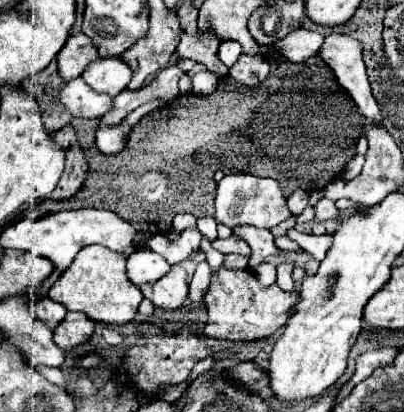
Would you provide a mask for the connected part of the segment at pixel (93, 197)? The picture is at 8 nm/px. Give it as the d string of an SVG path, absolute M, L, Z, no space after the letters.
M277 52L267 54L267 60L271 64L269 80L265 80L265 84L259 84L257 88L245 88L243 84L237 84L231 76L225 76L219 80L215 92L209 96L183 94L175 98L171 104L165 104L163 108L157 108L151 114L143 116L129 134L125 150L117 156L105 156L97 152L93 144L95 120L73 118L79 142L83 150L89 152L87 180L83 188L69 200L43 200L35 206L37 210L29 210L27 216L39 218L65 208L109 208L137 228L139 246L145 246L149 236L167 234L175 214L189 212L197 218L213 216L209 204L215 198L213 174L217 170L223 170L225 174L249 172L273 178L281 184L285 198L289 198L299 188L305 192L325 188L333 178L341 176L345 162L349 162L357 154L355 146L359 136L365 132L365 116L357 110L349 94L339 86L331 68L319 58L319 54L309 58L309 62L301 64L293 64Z

